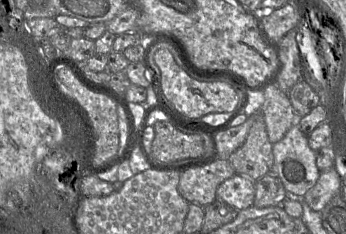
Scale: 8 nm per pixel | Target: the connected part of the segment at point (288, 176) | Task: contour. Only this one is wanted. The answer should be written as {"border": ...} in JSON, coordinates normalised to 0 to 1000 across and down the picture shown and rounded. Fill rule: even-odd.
{"border":[[[850,530],[809,603],[789,615],[786,637],[783,739],[809,761],[838,842],[873,855],[928,744],[913,705],[913,650],[890,615],[890,581]]]}

